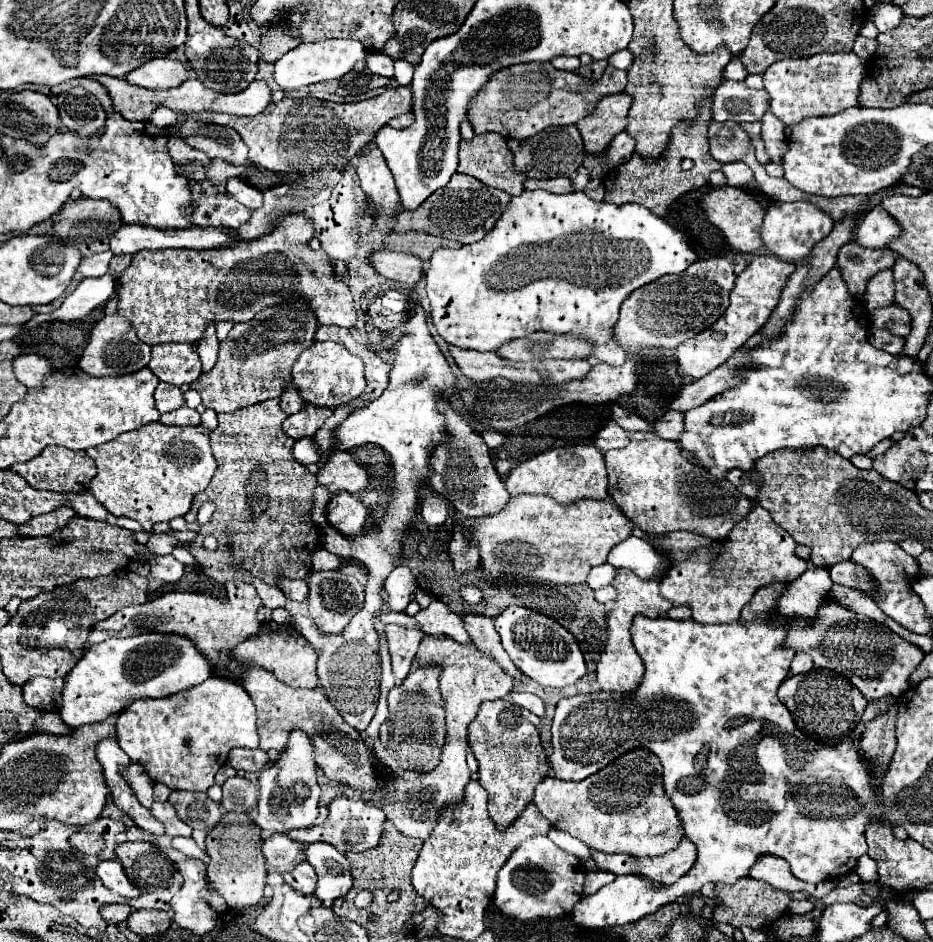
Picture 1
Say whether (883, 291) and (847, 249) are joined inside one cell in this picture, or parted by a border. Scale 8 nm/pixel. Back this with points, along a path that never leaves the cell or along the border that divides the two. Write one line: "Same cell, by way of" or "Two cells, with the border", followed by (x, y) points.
Two cells, with the border (862, 299), (864, 293), (866, 292), (869, 280), (875, 274), (878, 274), (879, 272), (881, 272), (881, 270), (893, 269)

